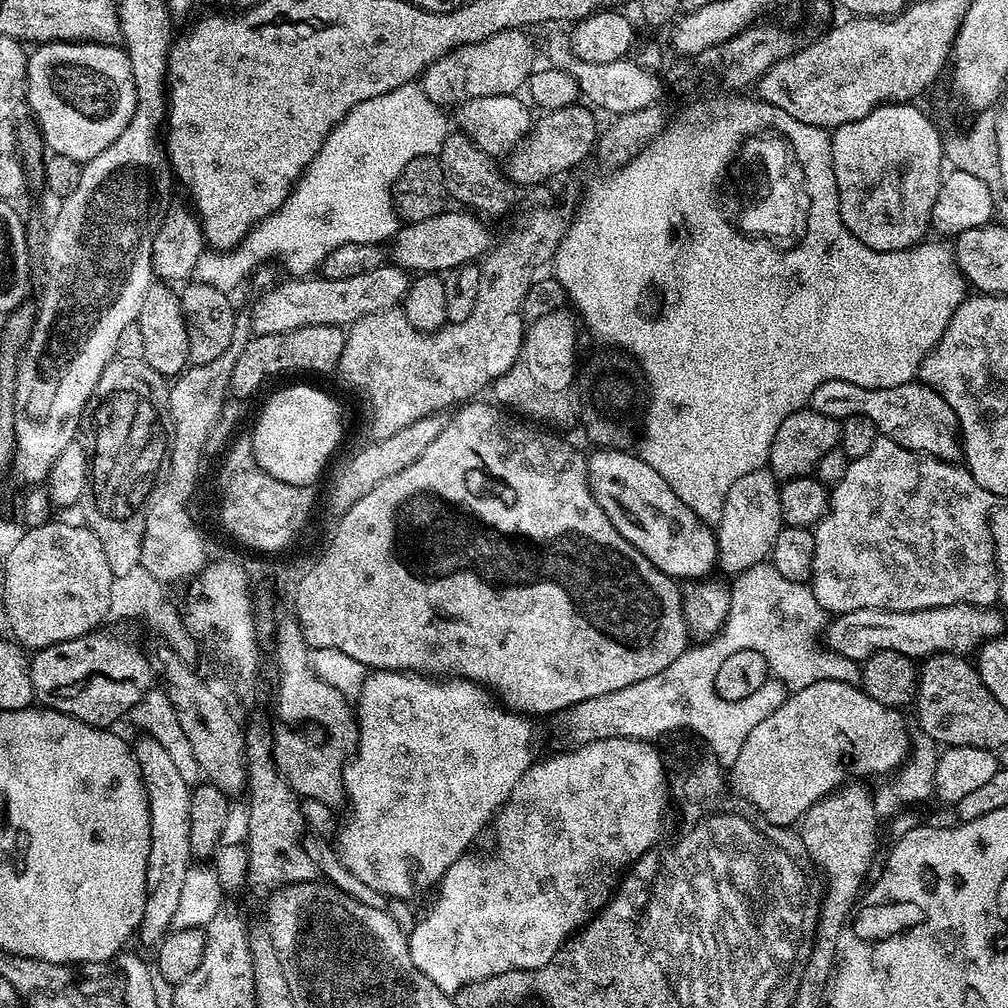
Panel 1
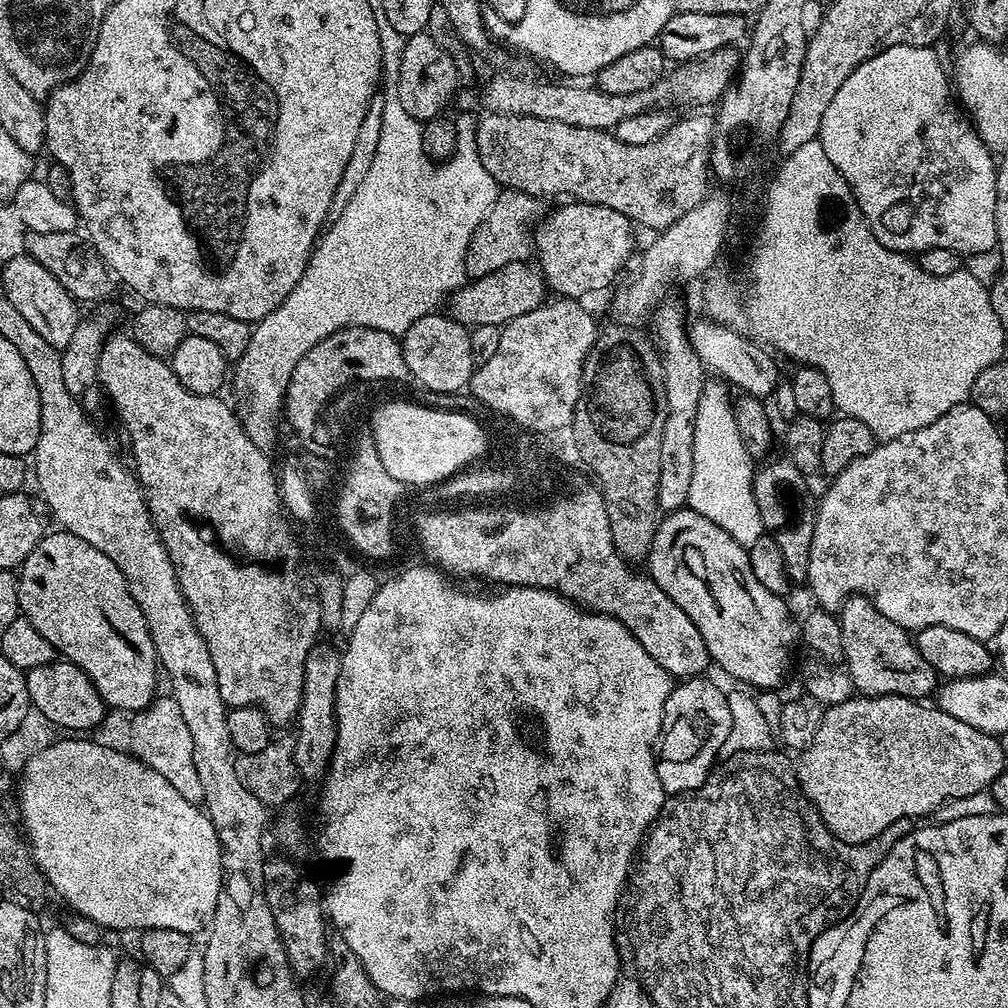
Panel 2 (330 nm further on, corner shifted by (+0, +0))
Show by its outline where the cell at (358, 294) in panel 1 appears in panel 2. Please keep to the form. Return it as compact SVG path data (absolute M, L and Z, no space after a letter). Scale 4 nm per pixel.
M524 262L502 266L502 270L494 270L494 274L486 274L482 278L461 284L451 293L446 304L447 311L453 320L465 326L477 324L503 326L522 314L530 314L530 310L545 303L546 281L535 267L532 269L527 268L528 266Z

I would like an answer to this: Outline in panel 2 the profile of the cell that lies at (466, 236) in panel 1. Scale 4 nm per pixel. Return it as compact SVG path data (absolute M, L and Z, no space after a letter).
M583 202L561 204L564 205L554 209L534 228L534 256L540 259L538 268L547 287L551 291L553 288L556 291L553 293L560 298L585 298L591 292L611 289L621 275L620 267L632 252L633 221L606 206Z

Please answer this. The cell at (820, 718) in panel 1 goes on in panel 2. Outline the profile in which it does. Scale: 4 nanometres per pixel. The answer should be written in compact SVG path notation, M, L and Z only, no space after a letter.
M854 694L849 700L829 704L823 709L823 720L818 726L817 733L813 740L799 753L800 761L796 764L794 779L809 805L814 809L818 819L828 827L836 840L841 845L848 844L867 844L876 836L884 836L887 828L891 824L896 824L899 820L904 820L907 816L926 816L931 817L936 808L942 806L948 800L966 798L970 794L987 789L992 781L1006 770L1006 753L1002 750L1000 743L987 732L974 730L974 726L966 726L966 722L958 722L958 718L950 718L938 706L927 708L927 703L919 700L912 700L909 696L866 696Z

